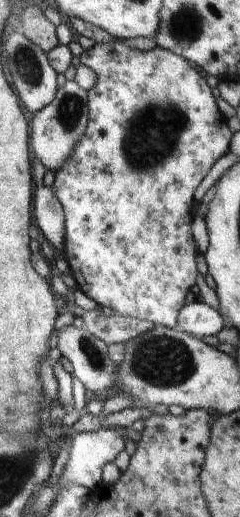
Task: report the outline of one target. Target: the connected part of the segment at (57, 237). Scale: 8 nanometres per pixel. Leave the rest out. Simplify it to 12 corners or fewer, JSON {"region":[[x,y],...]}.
{"region":[[54,187],[36,189],[35,217],[64,251],[67,216]]}

